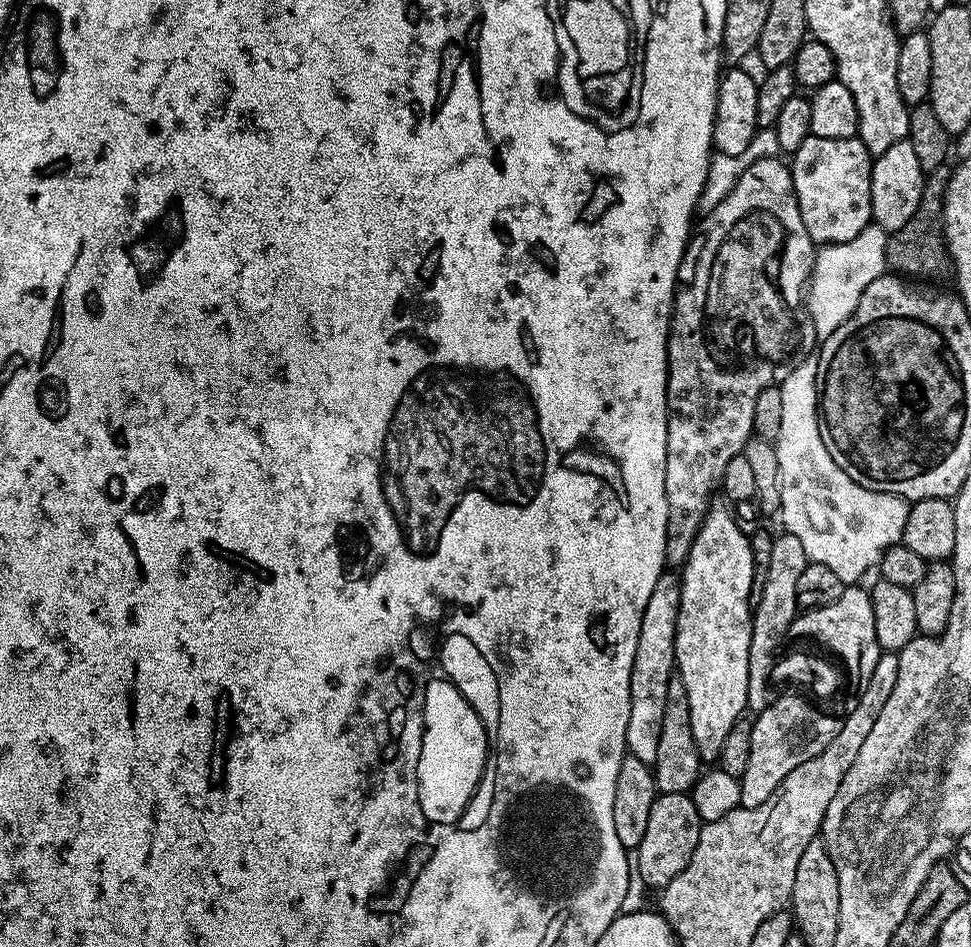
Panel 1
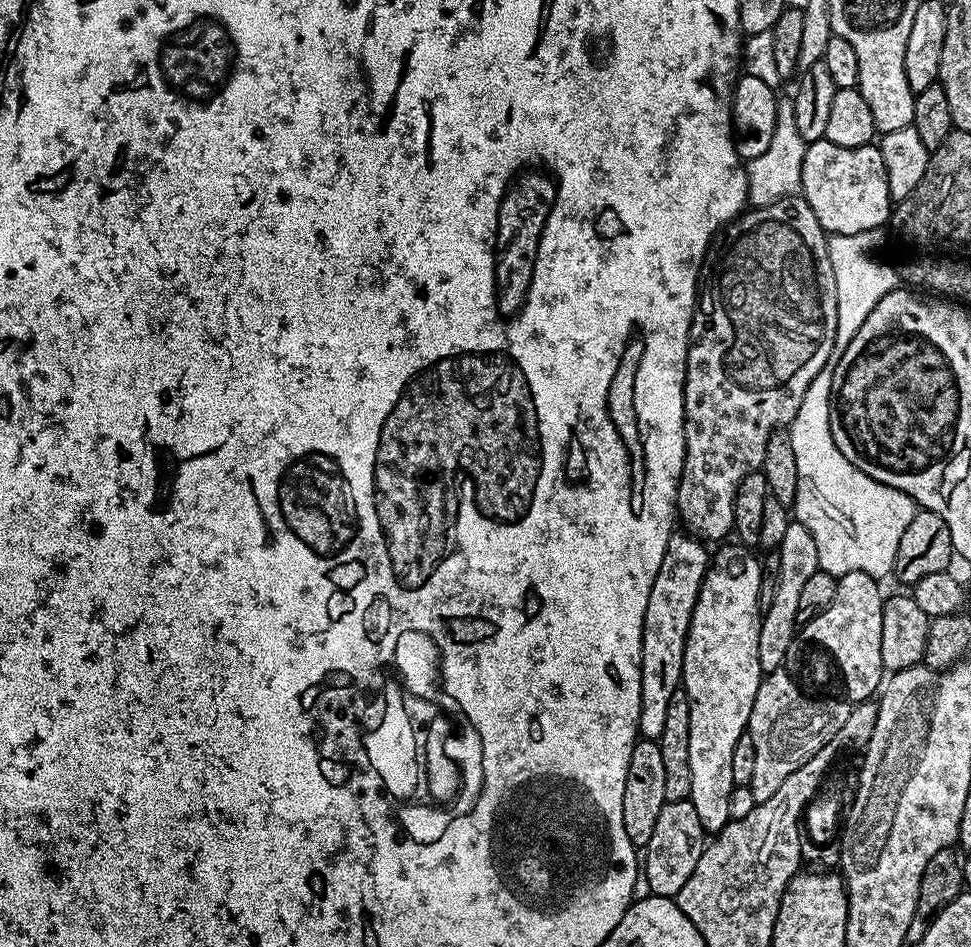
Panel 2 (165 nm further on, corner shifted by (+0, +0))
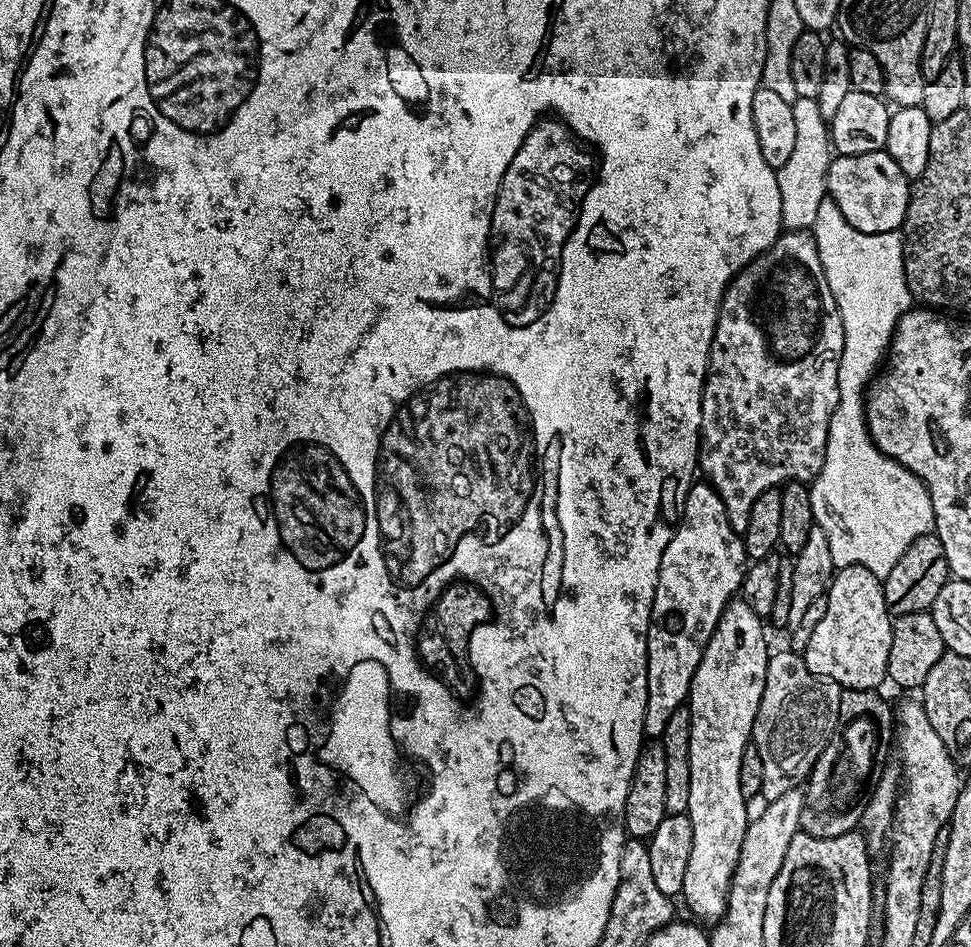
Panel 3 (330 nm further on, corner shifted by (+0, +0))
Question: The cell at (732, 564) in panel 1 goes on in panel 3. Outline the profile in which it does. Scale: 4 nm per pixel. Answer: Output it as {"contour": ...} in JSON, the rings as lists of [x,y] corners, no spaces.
{"contour":[[[734,598],[730,601],[710,638],[710,642],[706,642],[702,662],[698,662],[698,670],[694,670],[694,678],[690,682],[690,690],[688,691],[686,707],[690,714],[690,806],[686,814],[690,818],[694,838],[690,846],[690,862],[686,862],[686,882],[684,883],[682,900],[688,903],[689,910],[697,916],[693,917],[700,922],[705,922],[704,920],[715,922],[724,915],[728,905],[728,891],[732,889],[732,875],[736,873],[736,867],[738,866],[738,854],[742,854],[742,838],[746,838],[746,830],[748,829],[746,800],[742,794],[742,786],[738,786],[738,766],[742,766],[742,750],[751,741],[754,718],[758,714],[758,702],[762,702],[762,690],[766,682],[766,666],[768,665],[770,647],[768,648],[768,640],[764,637],[764,628],[766,629],[765,621],[743,598]]]}

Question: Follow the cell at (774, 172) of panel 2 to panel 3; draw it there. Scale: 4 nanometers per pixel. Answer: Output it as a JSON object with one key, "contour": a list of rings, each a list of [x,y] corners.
{"contour":[[[797,96],[792,109],[798,135],[793,153],[786,166],[776,169],[776,177],[778,191],[782,193],[782,225],[787,231],[802,232],[814,226],[814,218],[818,218],[818,206],[822,206],[828,196],[828,171],[834,159],[834,149],[830,124],[820,113],[818,100]]]}

